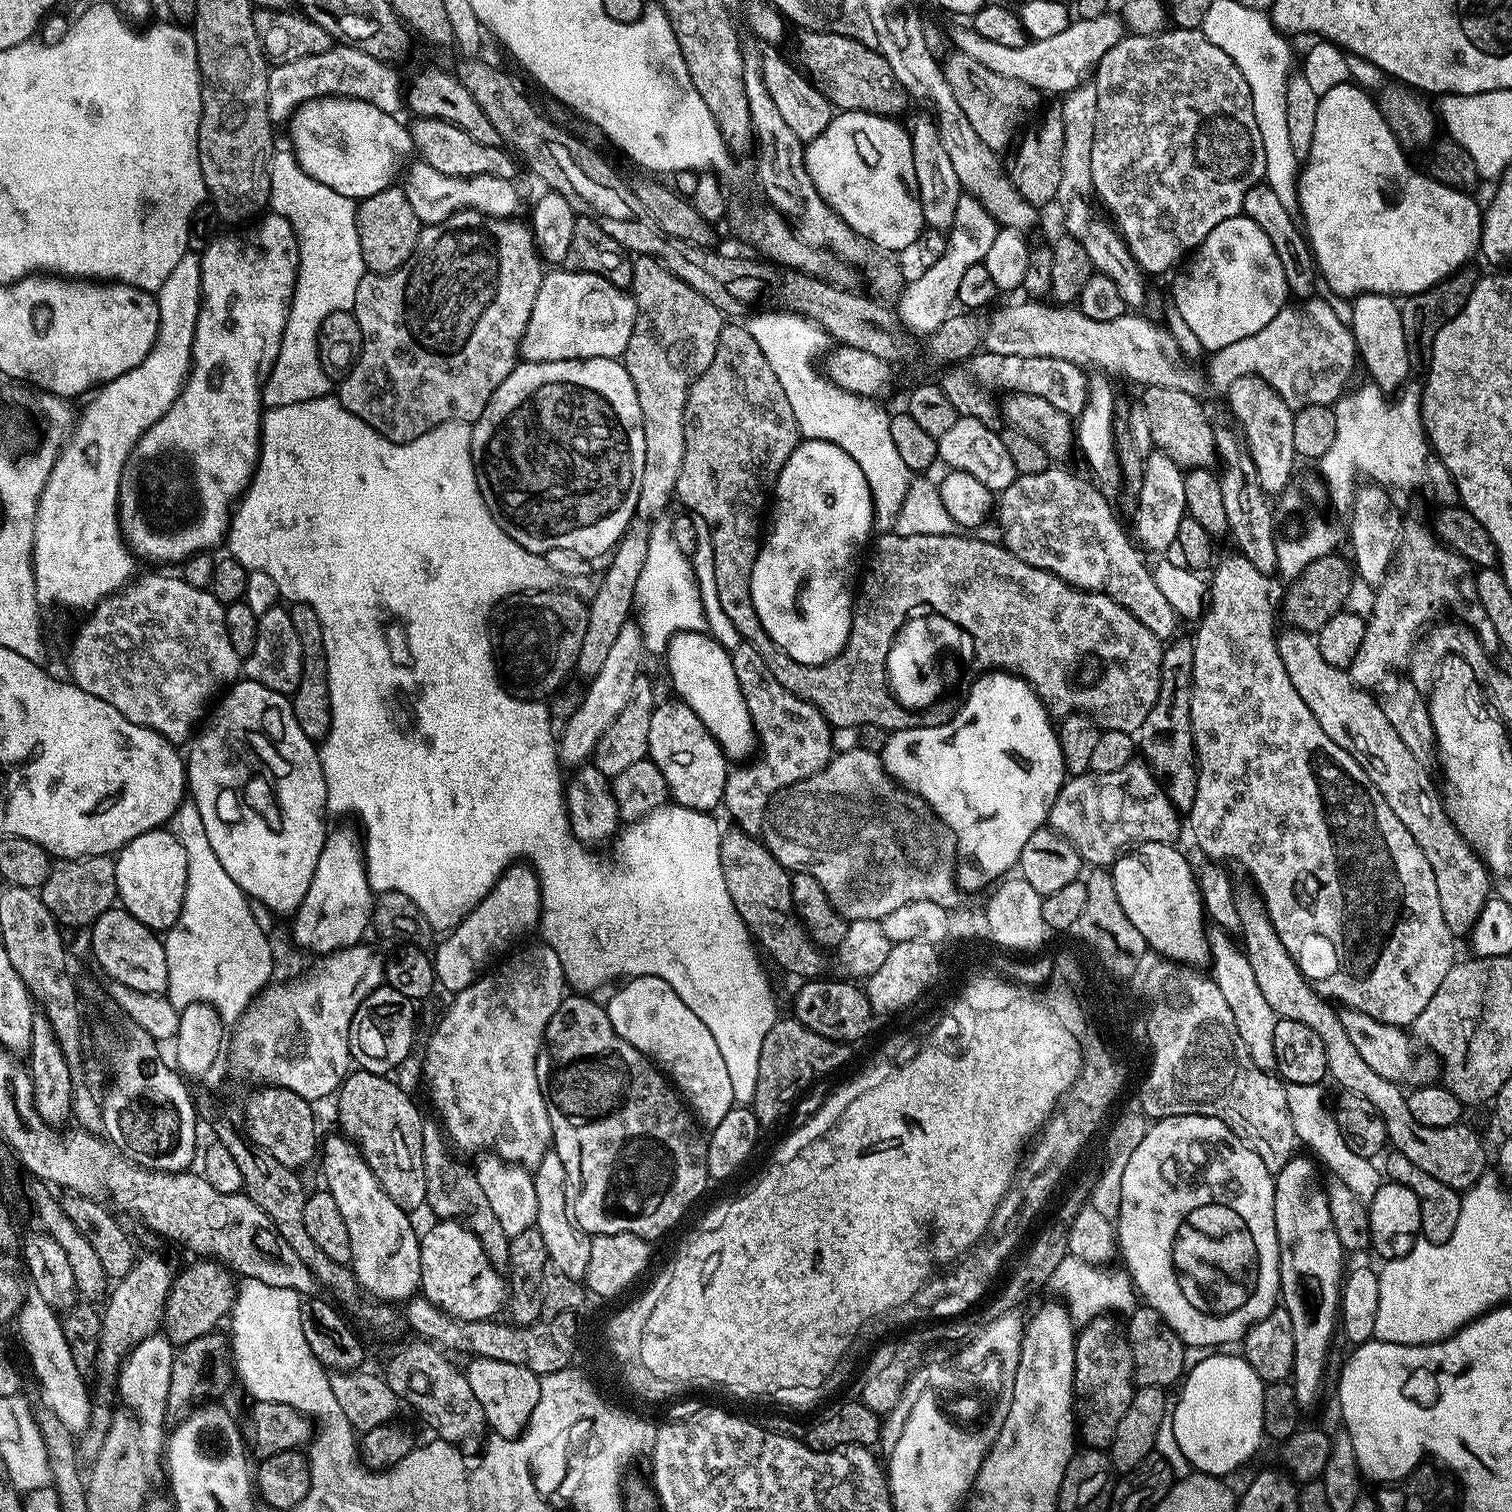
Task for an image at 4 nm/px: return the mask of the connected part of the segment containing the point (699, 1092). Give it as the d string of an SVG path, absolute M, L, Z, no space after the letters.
M637 976L621 983L620 986L621 988L606 1000L610 1026L614 1026L614 1030L619 1036L626 1038L626 1042L630 1042L634 1050L638 1050L653 1064L663 1069L669 1081L678 1089L679 1095L686 1101L692 1115L705 1129L710 1130L718 1126L718 1122L722 1122L722 1118L730 1114L736 1104L736 1098L734 1089L730 1087L730 1077L722 1053L718 1050L720 1044L714 1042L714 1034L706 1030L702 1018L698 1018L698 1014L694 1014L694 1010L690 1010L690 1006L686 1006L686 1002L682 1002L682 998L678 998L678 994L674 994L672 987L662 978Z

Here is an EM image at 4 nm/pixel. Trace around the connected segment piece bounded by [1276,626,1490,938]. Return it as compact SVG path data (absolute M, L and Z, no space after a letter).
M1291 626L1285 627L1285 629L1285 632L1283 629L1277 635L1276 645L1278 646L1278 654L1286 666L1286 674L1290 674L1290 682L1294 682L1294 690L1298 690L1302 702L1306 702L1306 706L1310 706L1310 714L1314 714L1314 718L1318 718L1318 726L1322 726L1325 734L1334 742L1338 742L1338 746L1342 746L1342 750L1350 753L1368 771L1370 782L1374 782L1374 786L1380 791L1382 798L1386 798L1386 806L1390 806L1390 810L1394 810L1398 822L1402 822L1402 826L1406 826L1406 830L1410 830L1414 842L1418 842L1418 846L1422 846L1422 854L1426 854L1426 862L1430 862L1430 870L1434 870L1434 882L1438 882L1438 902L1442 906L1446 926L1452 931L1453 937L1467 937L1471 933L1472 923L1478 918L1482 906L1488 901L1490 895L1490 889L1488 889L1489 869L1484 861L1472 851L1472 845L1466 843L1460 837L1460 831L1452 825L1445 801L1442 796L1440 800L1435 786L1432 785L1431 778L1428 777L1429 769L1420 764L1418 758L1414 758L1414 754L1410 754L1410 750L1406 750L1406 746L1402 746L1402 738L1398 738L1394 726L1390 726L1386 714L1382 714L1377 697L1371 691L1355 687L1345 669L1330 666L1330 662L1326 662L1326 658L1322 658L1322 650L1318 650L1318 642L1313 633L1303 632L1301 628Z

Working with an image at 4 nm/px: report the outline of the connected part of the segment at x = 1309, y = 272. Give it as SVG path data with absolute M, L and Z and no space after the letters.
M1263 182L1252 187L1244 199L1243 215L1247 219L1253 220L1256 228L1262 230L1262 234L1266 238L1270 238L1272 251L1278 254L1282 274L1286 274L1286 286L1289 293L1296 300L1315 297L1318 269L1316 257L1312 254L1312 245L1308 243L1308 237L1302 231L1297 217L1286 206L1282 206L1281 200L1274 195L1274 190L1270 190Z

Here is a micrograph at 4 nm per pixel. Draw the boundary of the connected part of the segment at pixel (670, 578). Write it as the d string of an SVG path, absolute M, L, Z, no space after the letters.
M660 518L652 524L652 533L648 535L648 549L646 550L646 562L642 566L642 574L638 578L636 587L636 603L638 609L638 623L640 631L644 633L644 651L667 653L668 643L675 632L703 632L709 626L708 616L704 613L704 600L700 597L700 584L696 581L696 572L692 569L693 561L682 550L678 550L674 543L671 523L667 519Z

